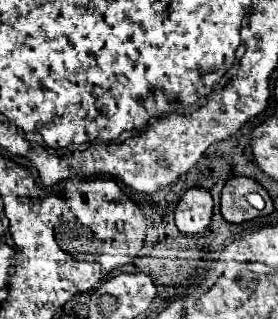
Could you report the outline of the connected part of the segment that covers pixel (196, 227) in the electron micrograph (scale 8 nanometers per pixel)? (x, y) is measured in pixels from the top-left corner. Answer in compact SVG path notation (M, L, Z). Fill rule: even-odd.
M189 188L177 208L175 224L183 234L197 234L207 228L213 216L213 198L205 188Z

